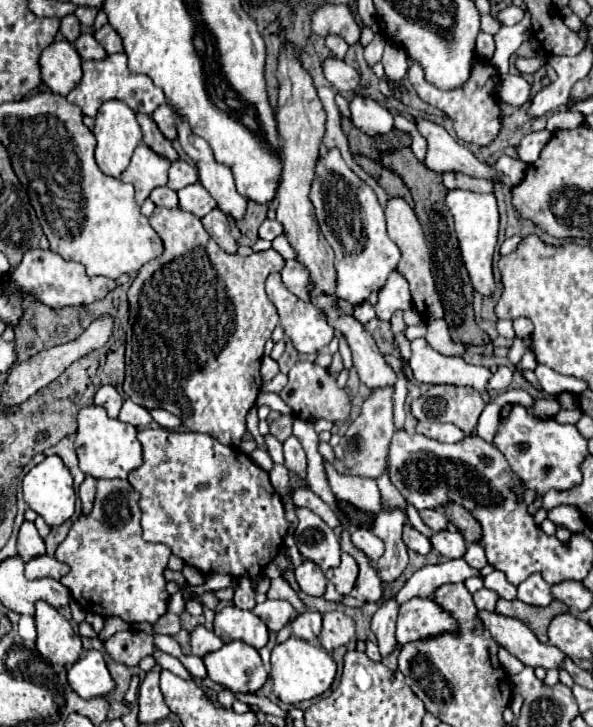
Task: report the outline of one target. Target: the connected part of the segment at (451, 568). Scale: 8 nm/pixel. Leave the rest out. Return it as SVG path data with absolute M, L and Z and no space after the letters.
M462 557L438 565L426 565L406 581L406 585L396 595L396 603L402 605L412 597L432 599L432 591L436 591L436 587L442 587L446 583L462 583L474 575L480 575L480 571L472 569Z

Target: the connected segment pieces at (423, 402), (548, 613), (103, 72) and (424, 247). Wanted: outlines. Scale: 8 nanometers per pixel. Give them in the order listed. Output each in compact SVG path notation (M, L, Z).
M432 385L424 395L412 403L412 415L418 421L452 423L470 435L478 423L486 403L472 387Z
M498 599L494 611L500 613L500 615L508 615L508 617L520 619L522 623L526 623L526 625L532 629L532 633L534 633L542 643L546 643L546 641L548 641L546 629L548 629L548 625L550 625L550 621L552 621L556 615L566 613L568 607L566 607L562 601L558 601L558 599L554 599L548 607L532 607L532 605L526 605L526 603L522 603L522 601L518 601L518 599L514 599L514 601Z
M124 53L106 55L104 59L98 59L98 61L84 61L82 63L82 71L84 71L84 77L82 77L80 85L76 89L72 89L66 95L66 99L70 103L80 105L84 115L94 117L98 113L100 105L104 101L110 101L110 99L120 99L120 101L128 103L134 111L148 113L148 115L152 115L154 109L164 103L164 91L160 87L156 87L148 75L134 75L134 73L130 73L128 59L126 59Z
M396 197L396 199L388 199L384 211L386 211L386 221L388 221L388 235L402 251L402 259L398 263L398 269L410 283L410 291L412 291L412 297L414 297L416 311L424 317L424 321L432 321L432 319L442 317L444 311L442 311L440 295L436 291L436 285L434 285L434 279L432 279L432 271L430 271L430 249L428 249L428 243L426 243L426 237L424 237L424 229L422 229L422 225L416 219L414 209L404 199Z

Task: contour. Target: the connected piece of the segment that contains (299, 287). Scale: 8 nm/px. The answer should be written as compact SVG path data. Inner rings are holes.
M296 259L292 261L286 261L284 269L280 271L282 275L282 281L284 285L300 299L304 301L310 301L310 293L308 293L308 287L310 287L310 277L308 277L308 271L304 269L302 263L298 263Z

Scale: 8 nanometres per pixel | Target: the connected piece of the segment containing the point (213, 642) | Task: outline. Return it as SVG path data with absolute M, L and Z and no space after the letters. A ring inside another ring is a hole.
M196 625L196 629L190 633L190 641L192 641L192 653L198 657L204 657L206 653L216 651L224 645L220 637L214 631L206 629L204 625Z

